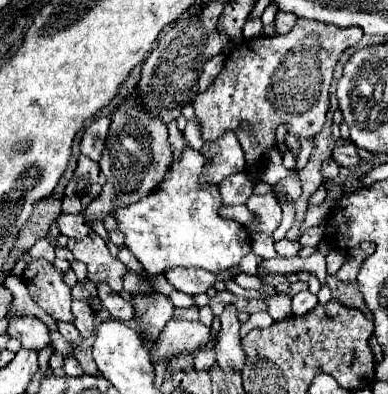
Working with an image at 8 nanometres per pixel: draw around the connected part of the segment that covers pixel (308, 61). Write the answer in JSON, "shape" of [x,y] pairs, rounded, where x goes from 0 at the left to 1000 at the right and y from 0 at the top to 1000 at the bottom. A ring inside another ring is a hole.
{"shape":[[[776,43],[735,89],[673,89],[611,109],[544,221],[497,256],[523,353],[549,358],[580,332],[606,332],[631,383],[637,419],[668,424],[688,373],[709,368],[709,327],[719,312],[745,322],[745,343],[812,348],[832,327],[848,282],[858,175],[879,135],[894,119],[920,114],[930,94],[936,79],[920,69],[879,74],[869,63],[786,53]],[[616,307],[637,307],[652,332],[631,332]]]}

